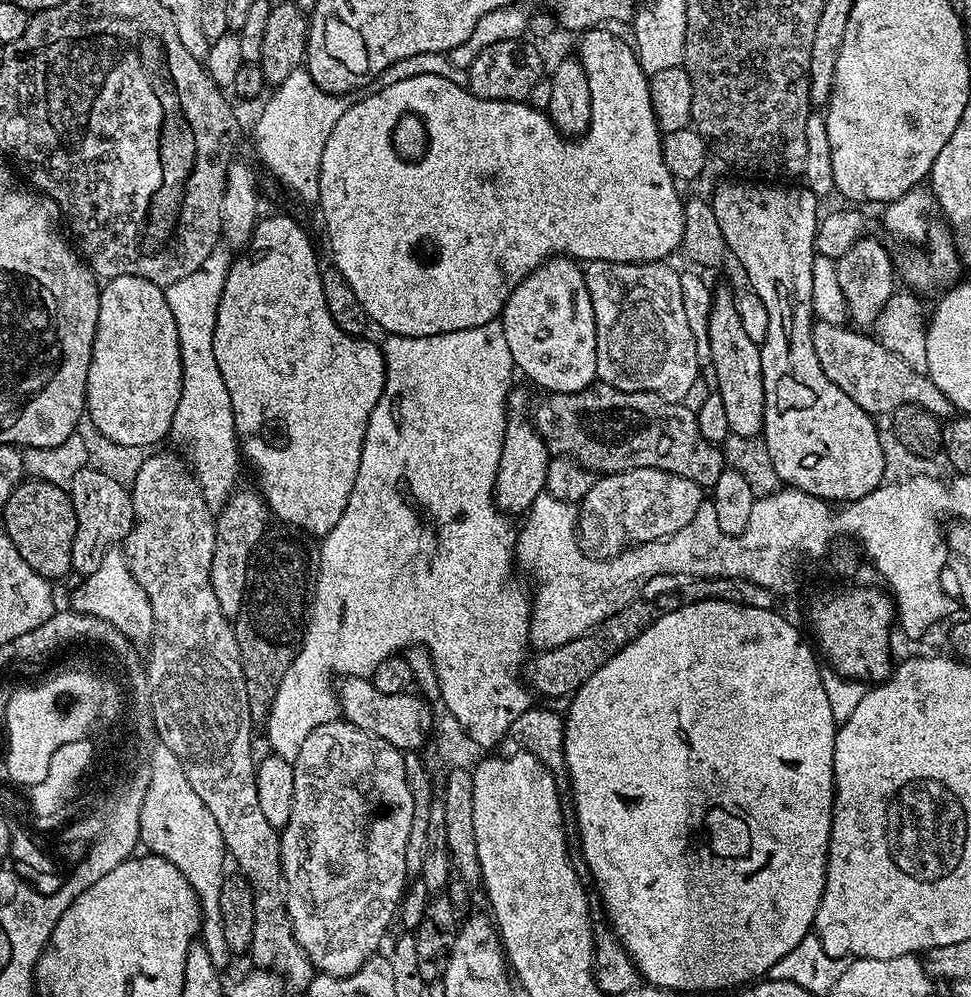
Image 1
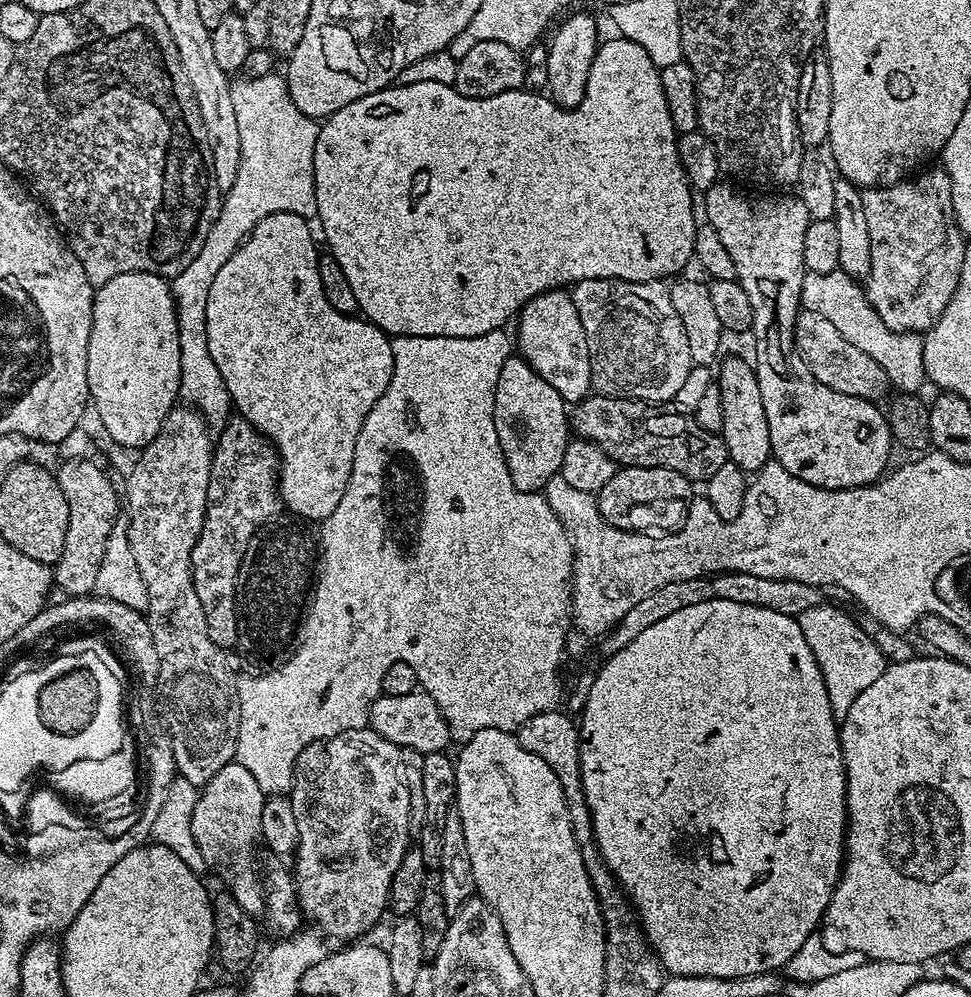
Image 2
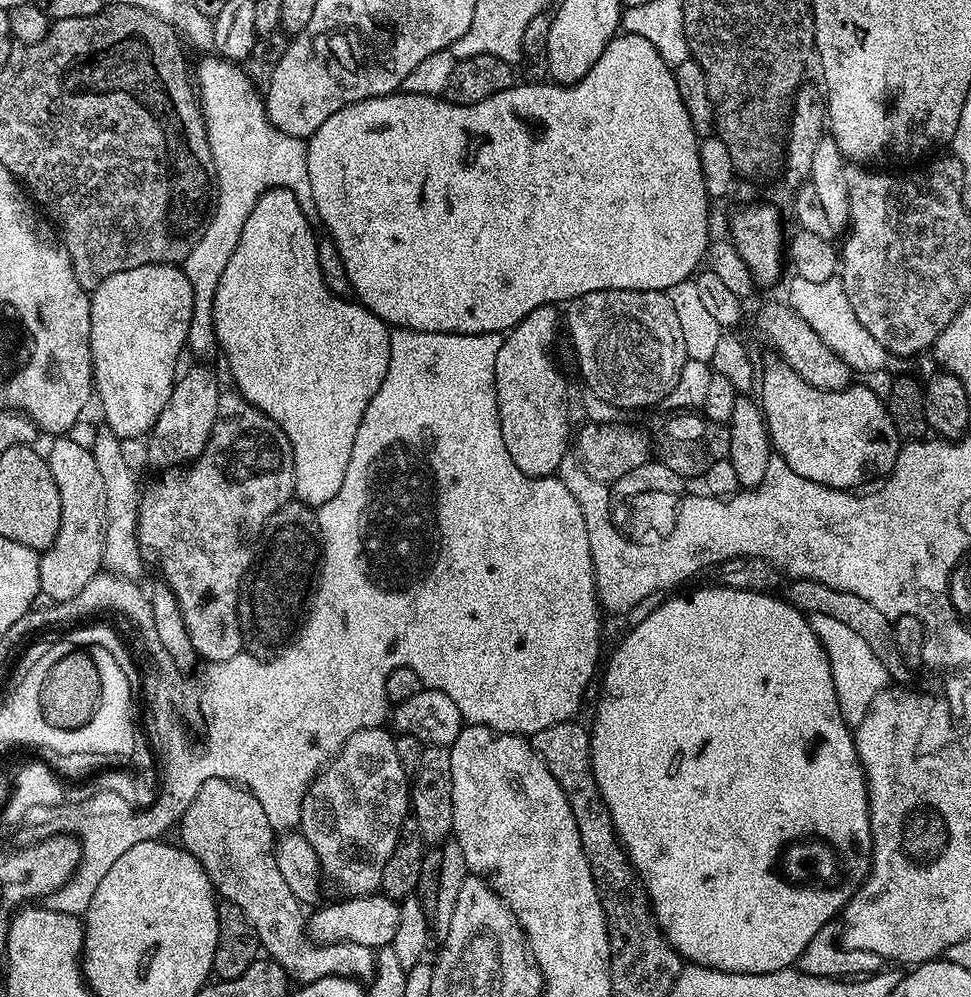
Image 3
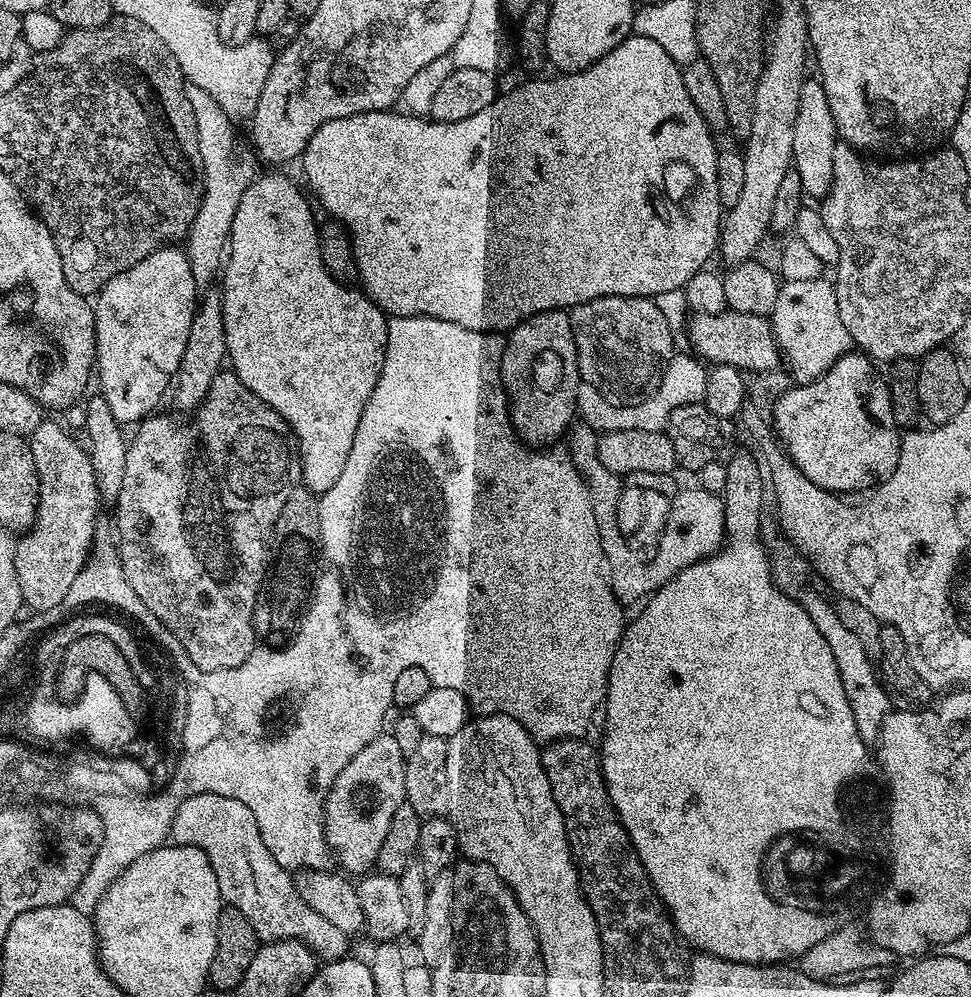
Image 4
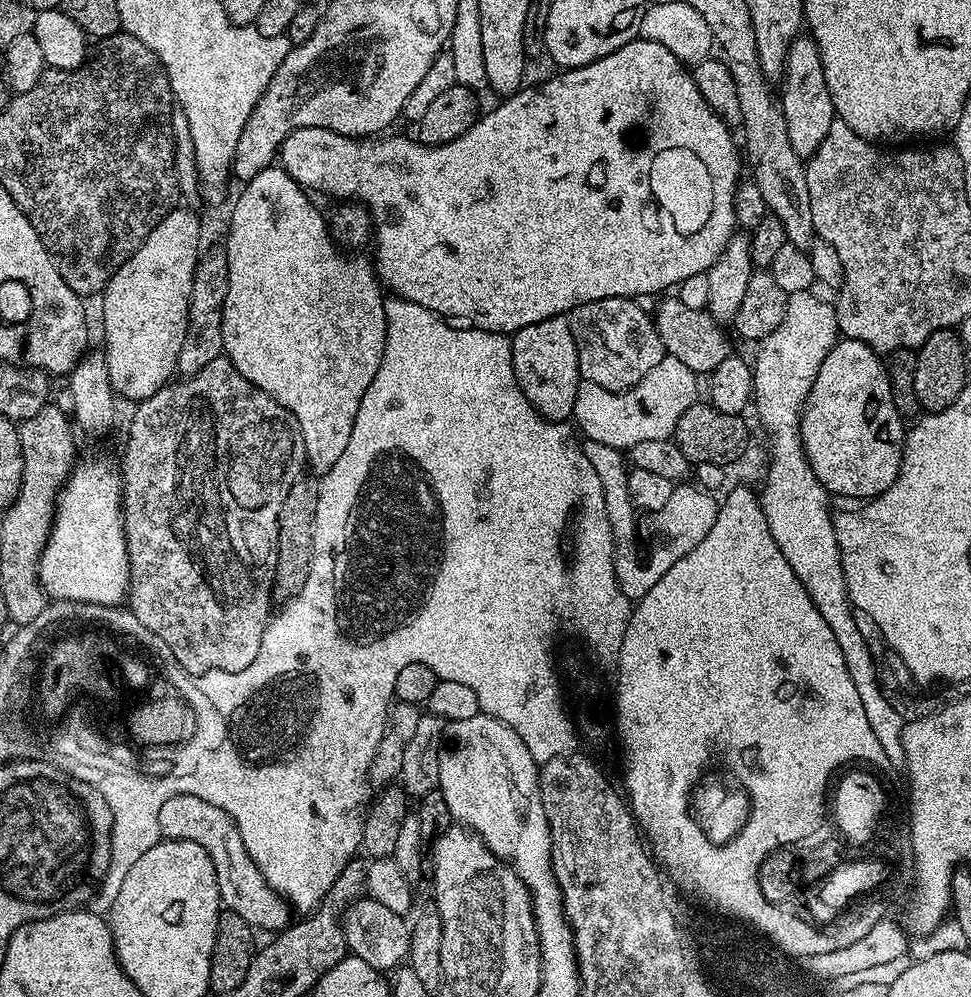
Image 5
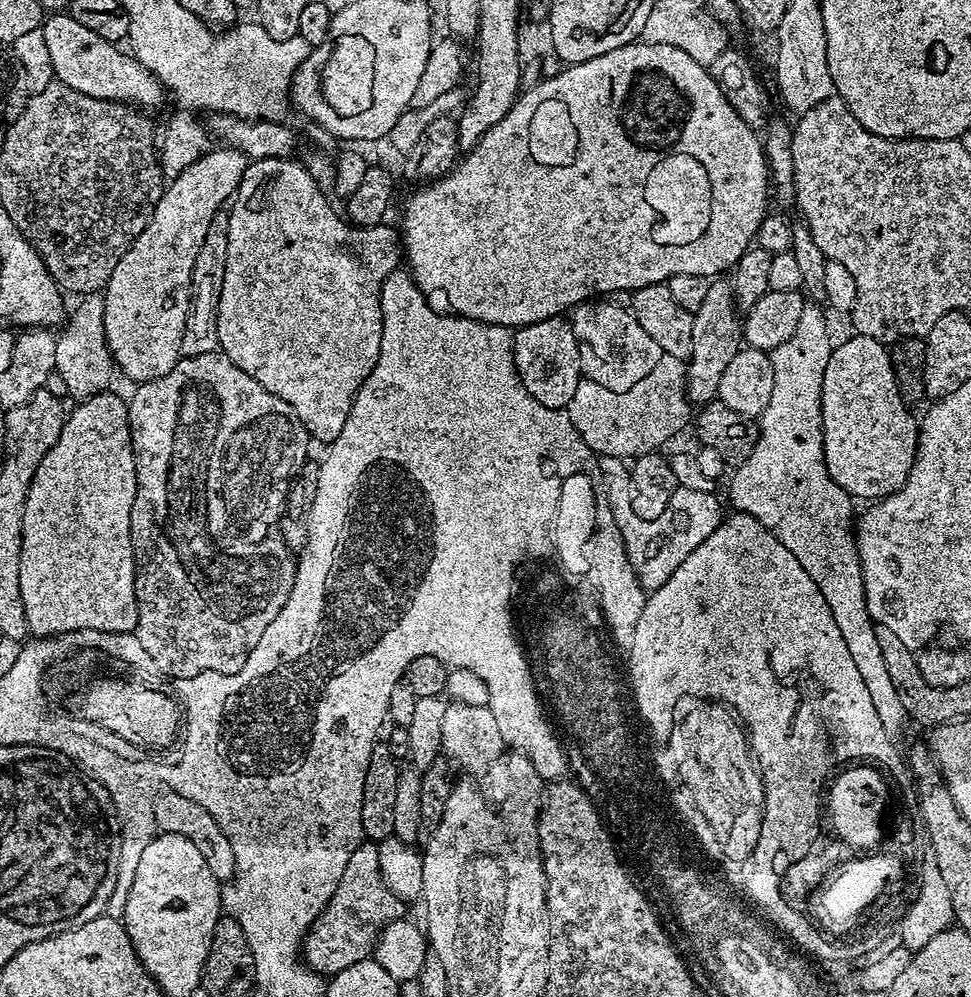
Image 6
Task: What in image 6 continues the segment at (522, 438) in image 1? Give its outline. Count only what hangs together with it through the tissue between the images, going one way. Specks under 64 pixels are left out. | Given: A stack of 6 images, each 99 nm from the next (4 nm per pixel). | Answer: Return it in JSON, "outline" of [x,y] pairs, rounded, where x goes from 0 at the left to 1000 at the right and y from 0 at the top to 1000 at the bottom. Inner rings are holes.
{"outline":[[[581,317],[562,319],[541,329],[532,329],[527,335],[527,350],[531,374],[536,376],[538,387],[558,407],[584,410],[595,383],[599,380],[595,343],[591,339],[588,324]]]}

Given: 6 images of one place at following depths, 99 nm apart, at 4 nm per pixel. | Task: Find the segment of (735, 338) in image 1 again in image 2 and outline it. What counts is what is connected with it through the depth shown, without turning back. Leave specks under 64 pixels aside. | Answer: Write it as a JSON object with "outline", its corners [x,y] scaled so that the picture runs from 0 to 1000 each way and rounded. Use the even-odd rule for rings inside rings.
{"outline":[[[750,357],[740,362],[739,368],[742,367],[742,373],[739,369],[739,376],[736,378],[735,383],[739,387],[739,391],[744,395],[744,431],[740,436],[746,438],[746,446],[748,447],[748,451],[750,452],[750,459],[753,464],[758,465],[766,472],[768,475],[778,475],[783,472],[784,469],[787,468],[788,465],[792,464],[795,448],[793,447],[793,427],[789,427],[789,407],[785,407],[785,395],[781,392],[781,379],[779,378],[779,370],[775,368],[773,364],[770,365],[765,361],[762,357]]]}

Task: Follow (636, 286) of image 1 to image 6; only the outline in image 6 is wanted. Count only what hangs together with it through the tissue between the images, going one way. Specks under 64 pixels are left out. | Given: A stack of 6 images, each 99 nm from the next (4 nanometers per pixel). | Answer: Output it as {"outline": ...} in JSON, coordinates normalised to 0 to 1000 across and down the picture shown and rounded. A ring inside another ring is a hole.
{"outline":[[[595,305],[587,314],[591,339],[595,343],[597,372],[600,380],[616,383],[616,387],[624,387],[624,391],[644,393],[674,371],[682,355],[680,348],[661,327],[657,327],[644,306],[642,309],[639,305],[613,305]]]}

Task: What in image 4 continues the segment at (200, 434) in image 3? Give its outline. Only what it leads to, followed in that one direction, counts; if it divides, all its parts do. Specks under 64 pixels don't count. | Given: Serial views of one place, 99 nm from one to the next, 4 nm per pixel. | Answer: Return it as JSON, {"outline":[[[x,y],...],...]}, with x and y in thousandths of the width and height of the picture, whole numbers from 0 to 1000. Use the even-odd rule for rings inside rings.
{"outline":[[[214,293],[205,298],[202,314],[196,323],[196,339],[192,339],[192,351],[187,355],[185,370],[179,378],[179,393],[181,389],[181,405],[191,415],[197,414],[210,403],[216,391],[216,383],[220,383],[223,373],[232,368],[233,331],[231,330],[231,302],[228,294]]]}

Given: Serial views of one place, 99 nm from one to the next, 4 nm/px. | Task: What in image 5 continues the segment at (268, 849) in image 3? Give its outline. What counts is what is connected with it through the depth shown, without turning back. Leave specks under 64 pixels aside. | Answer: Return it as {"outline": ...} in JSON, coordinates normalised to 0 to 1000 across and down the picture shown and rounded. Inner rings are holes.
{"outline":[[[184,795],[171,800],[167,812],[163,815],[163,828],[168,842],[204,845],[204,849],[208,849],[208,853],[216,857],[216,865],[220,865],[220,877],[225,881],[227,906],[234,914],[249,917],[249,921],[253,921],[253,925],[264,933],[291,933],[297,930],[297,904],[274,885],[270,873],[266,873],[253,853],[253,845],[249,845],[245,828],[239,823],[237,816],[233,816],[233,812],[209,803],[208,800]]]}

